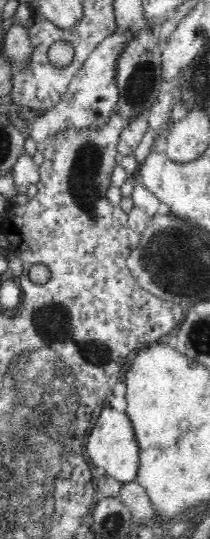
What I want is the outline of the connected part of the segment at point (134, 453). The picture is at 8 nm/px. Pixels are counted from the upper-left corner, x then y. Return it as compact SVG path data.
M101 405L101 412L89 436L87 436L87 456L91 458L91 462L99 468L103 468L106 474L117 479L119 482L129 482L136 478L139 462L139 449L135 433L129 420L125 418L125 412L119 412L115 408L103 408Z

